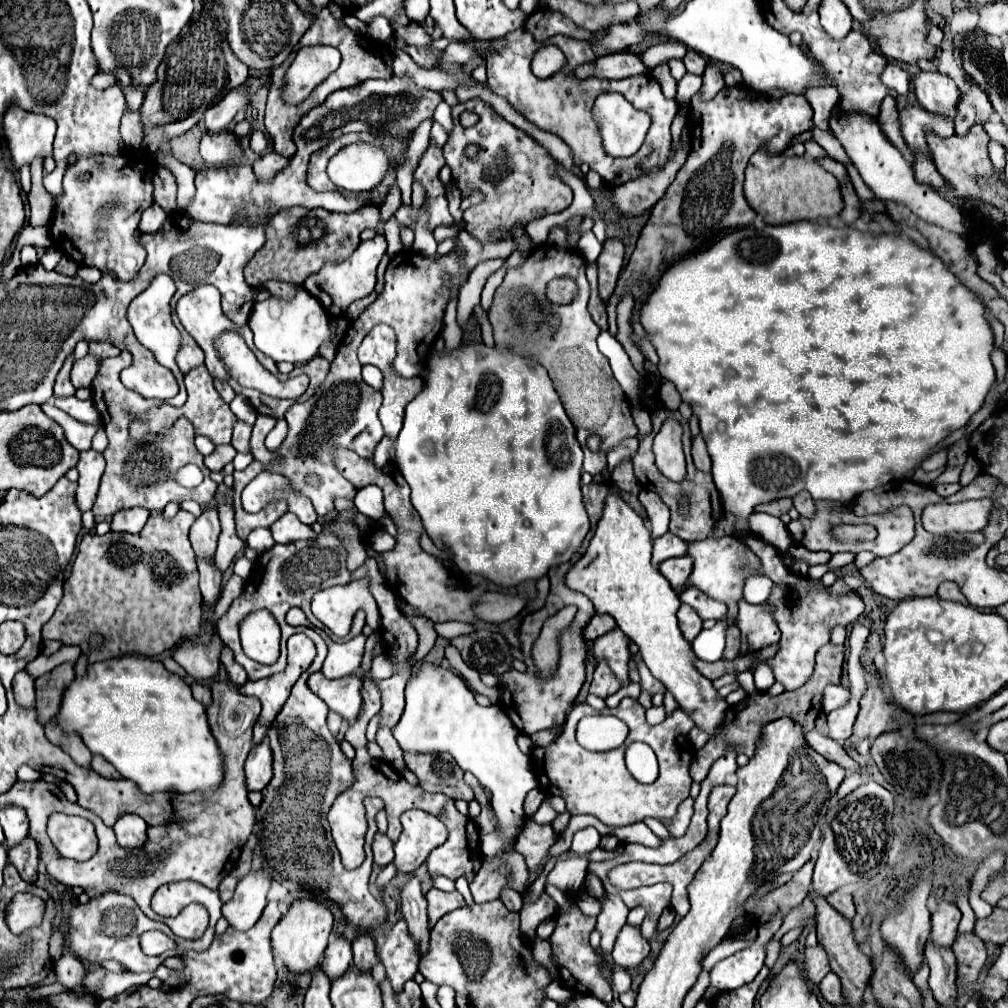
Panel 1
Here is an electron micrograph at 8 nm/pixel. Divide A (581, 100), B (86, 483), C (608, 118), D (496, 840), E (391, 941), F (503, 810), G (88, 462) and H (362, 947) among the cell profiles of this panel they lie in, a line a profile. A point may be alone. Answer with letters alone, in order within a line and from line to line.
A
B G
C
D F
E
H

